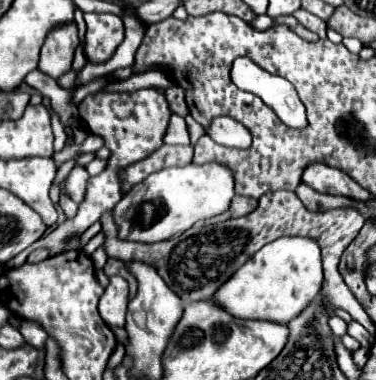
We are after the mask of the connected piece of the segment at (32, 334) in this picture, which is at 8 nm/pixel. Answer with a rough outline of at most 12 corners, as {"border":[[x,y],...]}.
{"border":[[31,319],[21,321],[19,329],[25,341],[45,347],[47,333],[41,323]]}

